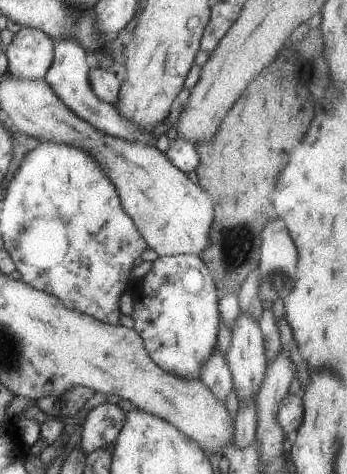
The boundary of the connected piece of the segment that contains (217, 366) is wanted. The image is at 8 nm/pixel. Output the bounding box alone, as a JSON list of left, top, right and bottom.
[199,344,234,401]

